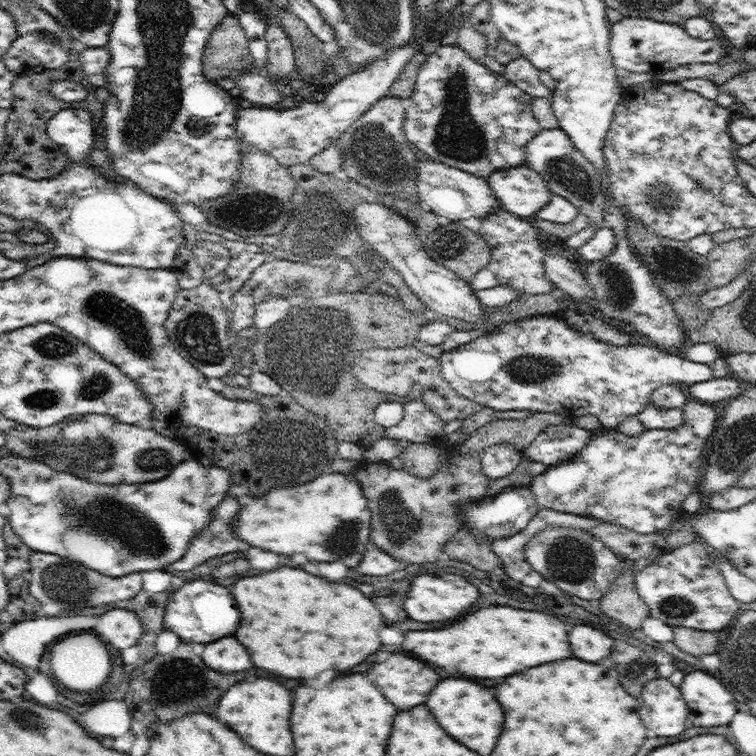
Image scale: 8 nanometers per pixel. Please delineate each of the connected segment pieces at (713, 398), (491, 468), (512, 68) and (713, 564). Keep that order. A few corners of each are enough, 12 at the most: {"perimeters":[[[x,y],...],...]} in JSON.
{"perimeters":[[[732,378],[684,385],[705,403],[737,397],[751,384]],[[511,444],[490,445],[481,469],[491,480],[508,476],[526,456]],[[527,58],[505,64],[504,76],[532,97],[550,98],[540,71]],[[704,540],[635,574],[649,616],[715,632],[740,614]]]}

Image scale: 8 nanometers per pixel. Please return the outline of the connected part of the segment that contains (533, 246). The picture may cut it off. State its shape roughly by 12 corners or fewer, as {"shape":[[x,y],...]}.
{"shape":[[501,207],[482,218],[491,248],[473,290],[528,294],[556,286],[536,226]]}

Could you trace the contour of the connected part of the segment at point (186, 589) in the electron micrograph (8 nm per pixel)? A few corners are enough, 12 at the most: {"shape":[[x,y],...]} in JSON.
{"shape":[[192,580],[166,606],[182,643],[234,634],[240,608],[220,584]]}

